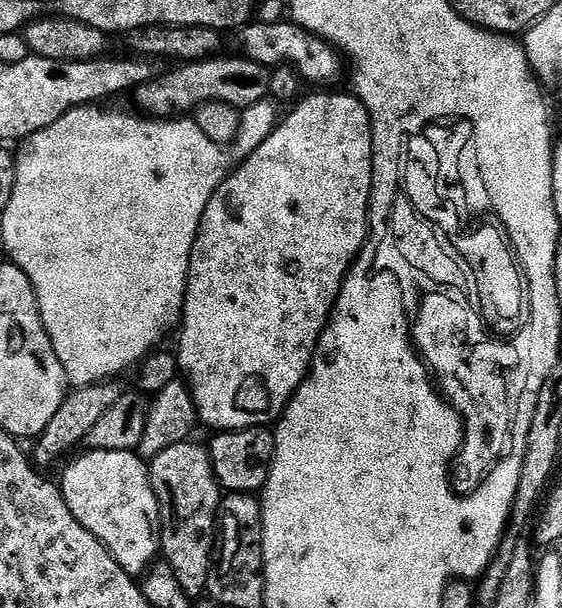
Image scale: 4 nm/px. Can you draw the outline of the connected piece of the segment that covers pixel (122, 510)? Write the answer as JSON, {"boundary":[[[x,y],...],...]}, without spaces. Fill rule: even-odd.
{"boundary":[[[86,449],[59,478],[61,495],[67,500],[67,508],[111,552],[111,556],[127,573],[141,576],[148,571],[161,554],[161,513],[153,485],[149,482],[149,467],[134,451],[107,452]]]}

